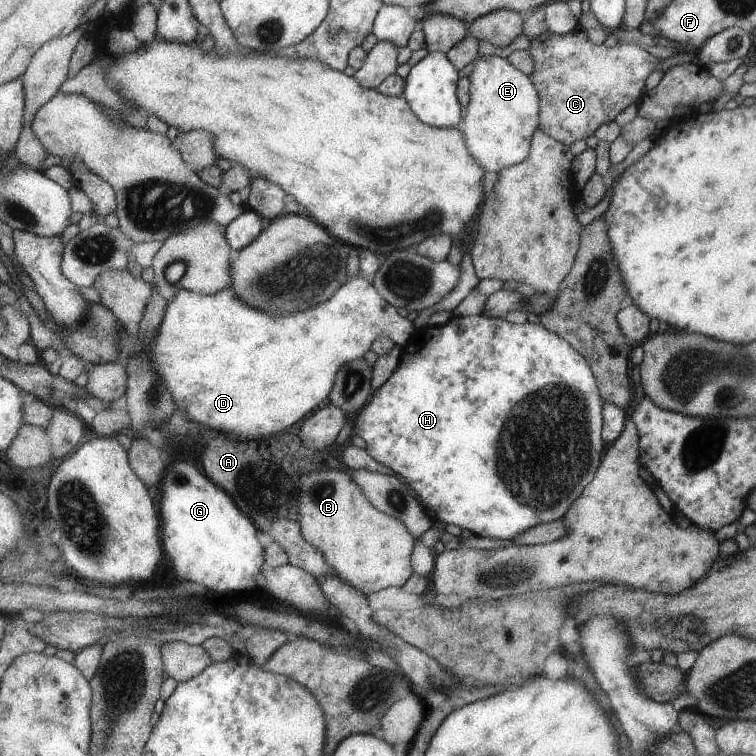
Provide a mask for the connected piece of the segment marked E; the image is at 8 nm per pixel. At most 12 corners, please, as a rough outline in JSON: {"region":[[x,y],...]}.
{"region":[[480,57],[461,121],[485,172],[531,155],[539,92]]}

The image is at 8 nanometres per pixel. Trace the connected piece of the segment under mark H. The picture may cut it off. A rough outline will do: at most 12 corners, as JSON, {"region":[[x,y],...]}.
{"region":[[541,324],[416,329],[355,416],[433,520],[511,543],[595,479]]}

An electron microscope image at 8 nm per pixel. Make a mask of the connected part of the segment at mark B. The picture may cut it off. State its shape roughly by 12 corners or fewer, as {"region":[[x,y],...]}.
{"region":[[348,470],[307,473],[303,538],[369,597],[406,584],[415,539]]}

